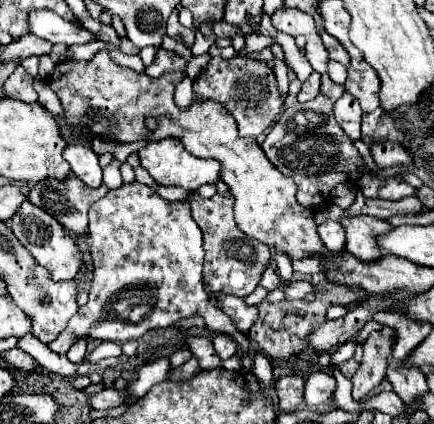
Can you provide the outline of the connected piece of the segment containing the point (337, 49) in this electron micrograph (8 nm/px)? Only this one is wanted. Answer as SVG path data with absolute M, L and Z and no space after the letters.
M320 34L322 36L322 42L326 44L326 50L330 52L330 58L332 60L336 60L336 62L340 62L340 64L344 64L344 66L348 66L348 62L350 62L350 56L348 56L348 52L342 48L342 44L338 44L338 40L334 38L334 36L330 36L330 34Z

